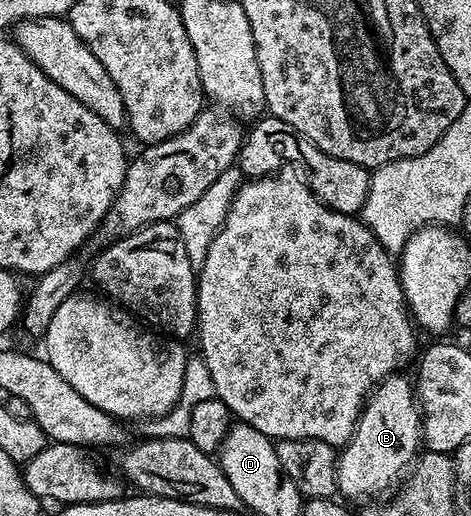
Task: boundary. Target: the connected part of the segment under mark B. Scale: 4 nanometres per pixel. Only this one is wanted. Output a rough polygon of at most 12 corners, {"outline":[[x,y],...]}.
{"outline":[[388,375],[338,452],[344,500],[386,496],[421,451],[412,380]]}

